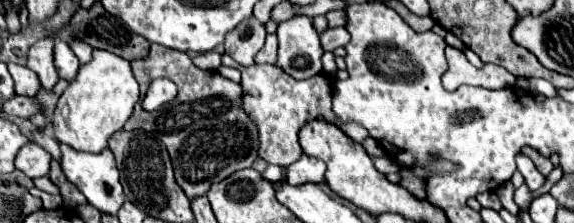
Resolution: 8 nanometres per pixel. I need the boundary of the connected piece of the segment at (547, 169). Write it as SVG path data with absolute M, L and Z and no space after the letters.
M525 147L523 149L523 153L537 165L537 169L543 173L543 175L549 175L551 173L551 169L553 169L553 163L551 163L551 159L549 157L541 157L539 153L537 153L537 149L533 149L533 147Z

